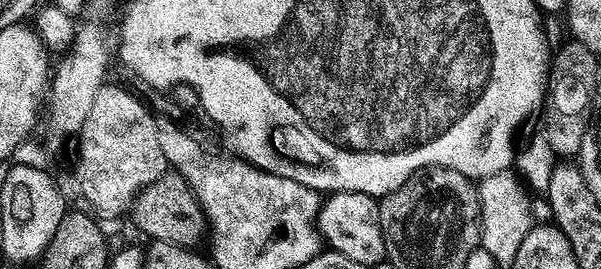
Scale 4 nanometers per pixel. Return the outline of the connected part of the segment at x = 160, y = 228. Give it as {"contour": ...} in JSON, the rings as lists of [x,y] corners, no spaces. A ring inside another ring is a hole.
{"contour":[[[170,169],[139,196],[132,209],[134,223],[150,239],[160,243],[180,245],[187,249],[197,248],[198,242],[208,235],[208,218],[198,194],[189,181],[177,171]]]}

